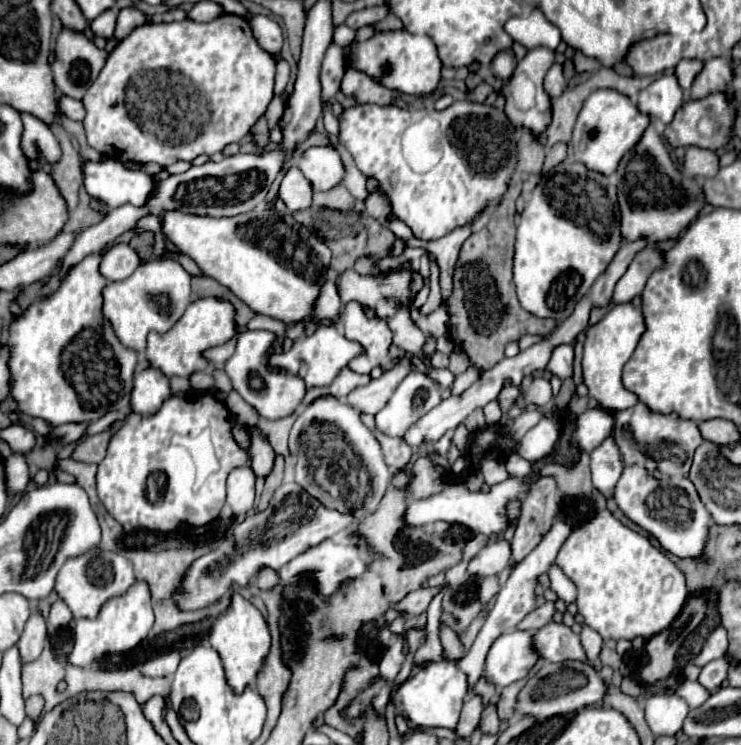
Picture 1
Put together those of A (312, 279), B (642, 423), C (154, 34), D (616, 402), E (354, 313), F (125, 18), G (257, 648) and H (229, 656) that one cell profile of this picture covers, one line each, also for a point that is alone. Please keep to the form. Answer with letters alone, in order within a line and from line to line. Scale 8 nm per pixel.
A
B
C
D
E
F
G H

